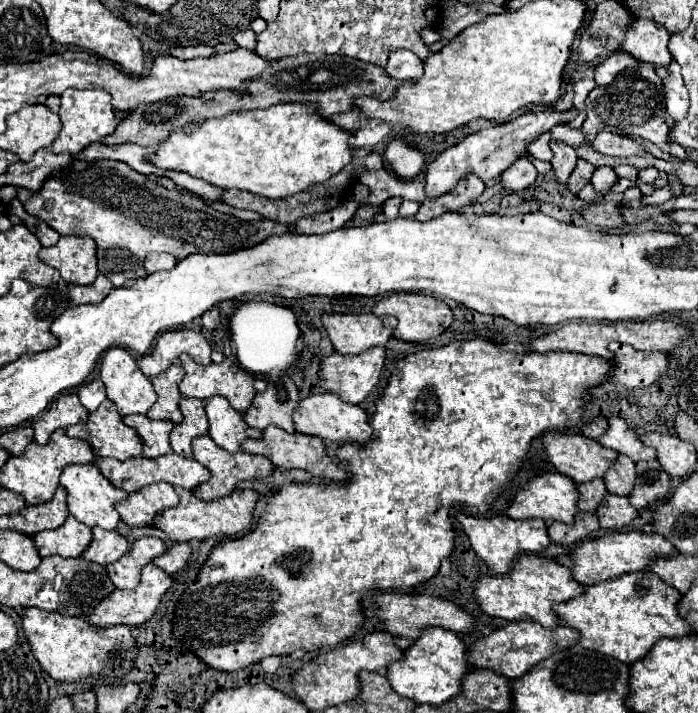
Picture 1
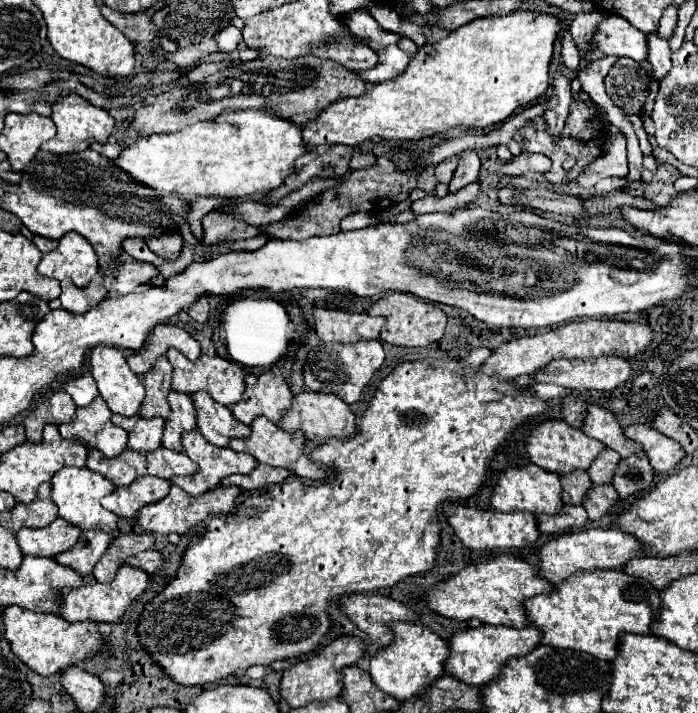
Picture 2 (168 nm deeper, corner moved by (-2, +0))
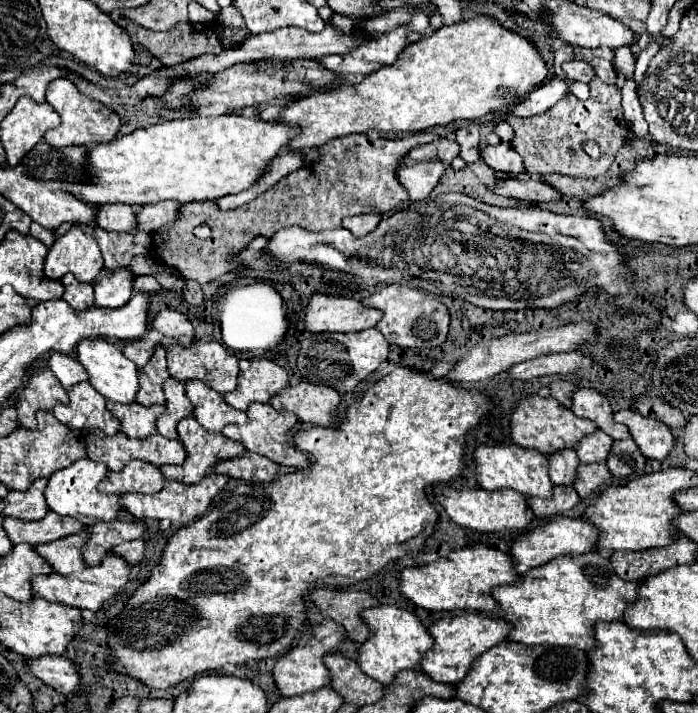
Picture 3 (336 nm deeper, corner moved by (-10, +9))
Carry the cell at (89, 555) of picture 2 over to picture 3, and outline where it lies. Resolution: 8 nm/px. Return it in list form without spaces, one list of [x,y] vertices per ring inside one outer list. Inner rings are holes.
[[[84,529],[82,533],[68,535],[58,541],[38,545],[36,551],[54,567],[56,573],[68,575],[68,573],[74,573],[74,571],[80,571],[86,567],[82,549],[86,547],[88,535],[90,535],[90,529]]]

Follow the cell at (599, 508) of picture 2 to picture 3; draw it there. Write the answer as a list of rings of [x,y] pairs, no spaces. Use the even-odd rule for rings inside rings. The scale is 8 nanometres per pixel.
[[[594,463],[594,465],[580,465],[578,475],[574,481],[574,489],[582,499],[594,495],[598,489],[602,489],[608,481],[612,481],[612,475],[604,463]]]

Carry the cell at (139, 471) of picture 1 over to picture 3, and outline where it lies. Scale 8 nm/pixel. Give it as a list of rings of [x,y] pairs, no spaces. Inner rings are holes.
[[[90,431],[86,435],[86,451],[88,451],[88,457],[92,461],[100,461],[104,465],[110,467],[110,471],[120,471],[126,463],[134,461],[134,459],[140,459],[140,461],[146,461],[146,463],[152,463],[156,467],[162,467],[162,465],[178,465],[178,463],[184,463],[186,461],[186,449],[182,447],[180,441],[174,441],[174,439],[166,439],[158,433],[150,435],[148,439],[130,439],[122,433],[114,435],[114,437],[108,437],[106,433],[102,431]]]

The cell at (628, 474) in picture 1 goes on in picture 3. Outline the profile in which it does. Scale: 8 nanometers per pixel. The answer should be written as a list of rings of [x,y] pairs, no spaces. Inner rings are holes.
[[[596,431],[578,443],[576,453],[582,463],[606,463],[606,455],[610,455],[612,445],[614,439],[610,439],[610,435],[606,435],[604,431]]]

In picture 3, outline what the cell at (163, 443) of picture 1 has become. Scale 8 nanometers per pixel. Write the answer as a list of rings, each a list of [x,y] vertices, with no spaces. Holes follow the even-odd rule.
[[[108,401],[106,407],[110,409],[114,417],[120,419],[122,433],[126,433],[128,437],[136,437],[136,439],[146,439],[152,433],[156,433],[156,419],[164,411],[162,405],[152,405],[152,407],[144,407],[140,403],[120,405],[114,401]]]

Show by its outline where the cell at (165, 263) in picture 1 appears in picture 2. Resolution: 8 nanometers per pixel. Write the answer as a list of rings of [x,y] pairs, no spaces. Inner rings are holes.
[[[126,260],[116,274],[114,286],[106,292],[106,298],[120,298],[136,290],[136,286],[142,286],[150,282],[154,276],[158,276],[158,270],[152,264],[138,262],[138,260]]]

